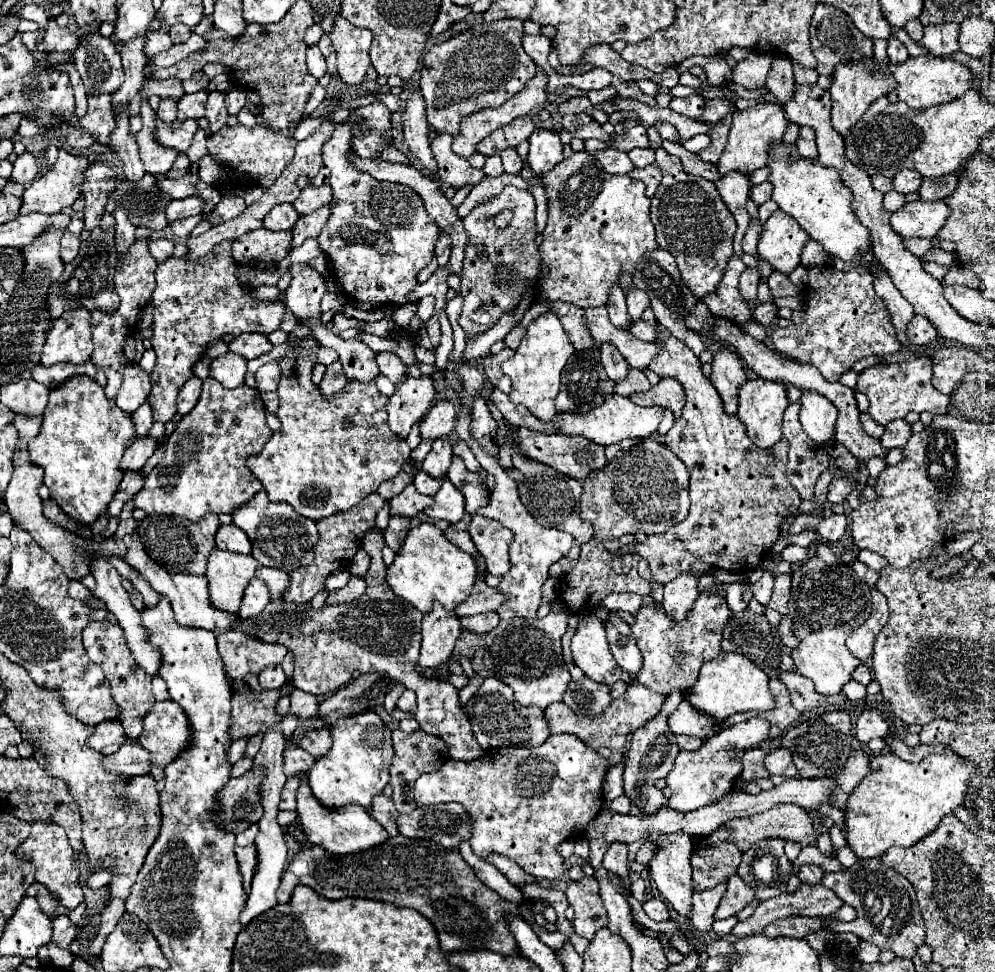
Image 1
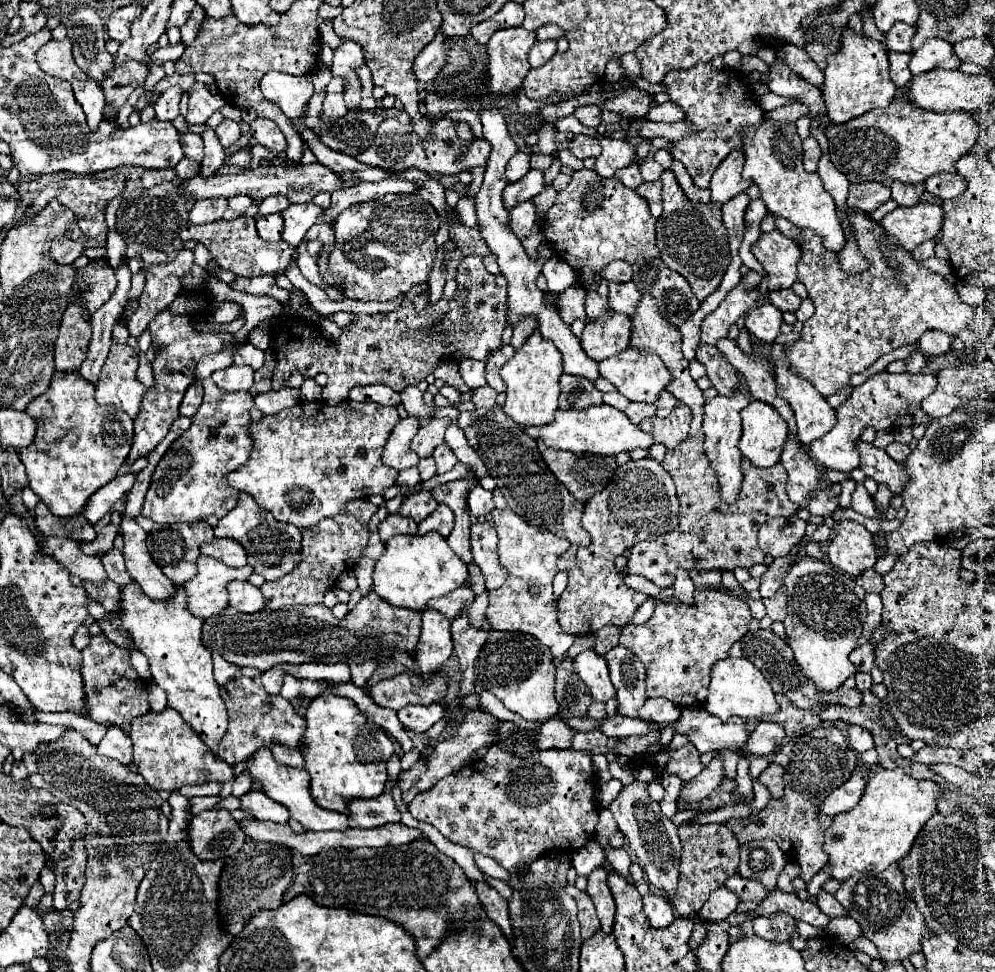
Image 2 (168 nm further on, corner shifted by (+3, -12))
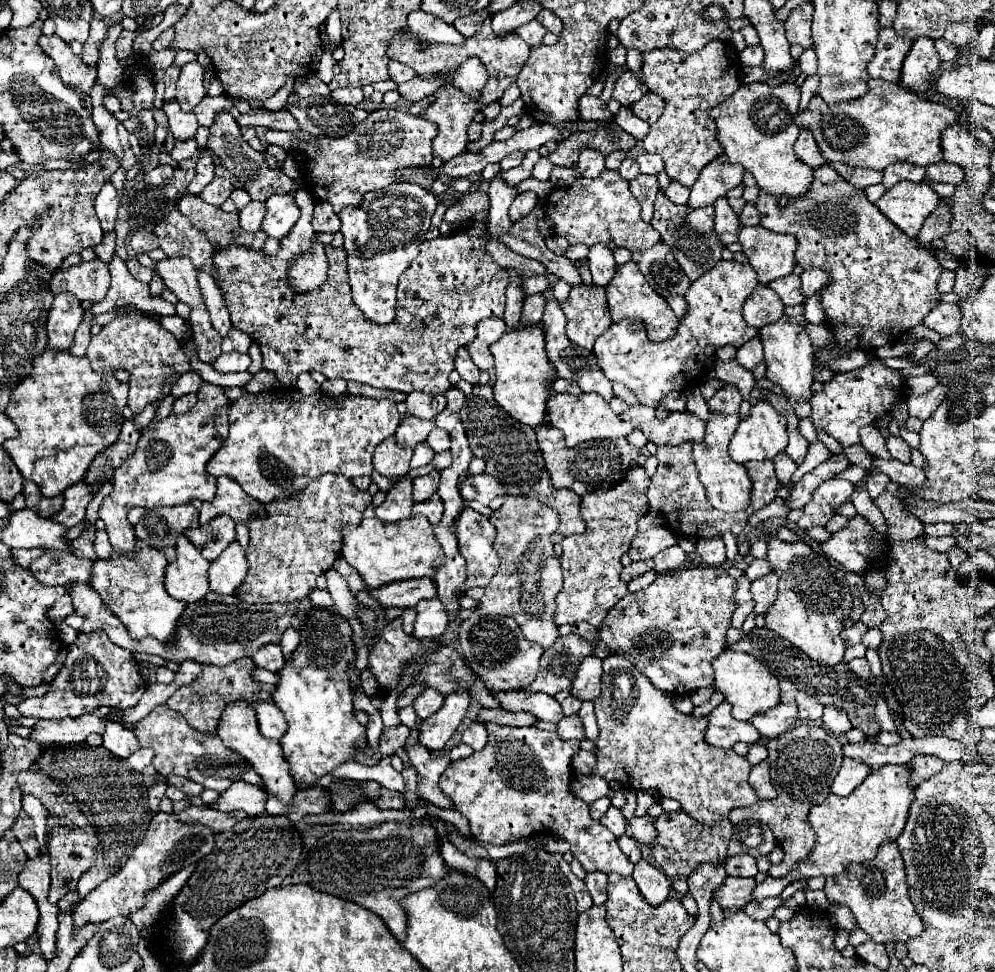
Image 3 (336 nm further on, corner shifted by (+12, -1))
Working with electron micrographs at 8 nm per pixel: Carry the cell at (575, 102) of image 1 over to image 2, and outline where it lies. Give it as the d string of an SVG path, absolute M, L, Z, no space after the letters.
M579 106L575 110L575 116L587 128L597 128L601 124L601 108L599 106Z

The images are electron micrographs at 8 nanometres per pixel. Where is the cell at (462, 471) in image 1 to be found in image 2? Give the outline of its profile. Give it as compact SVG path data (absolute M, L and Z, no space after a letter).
M479 484L469 492L469 498L467 498L467 504L469 504L469 512L471 516L487 516L491 514L491 510L495 508L495 502L493 502L493 492L489 490L483 490Z

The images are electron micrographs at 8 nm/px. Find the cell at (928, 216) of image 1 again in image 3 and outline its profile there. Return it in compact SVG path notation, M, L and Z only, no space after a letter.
M902 181L888 189L876 207L908 237L916 237L924 219L936 209L940 197L930 189L928 183Z

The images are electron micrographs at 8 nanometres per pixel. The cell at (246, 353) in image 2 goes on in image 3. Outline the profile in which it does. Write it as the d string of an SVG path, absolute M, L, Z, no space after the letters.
M232 327L230 333L222 339L222 351L224 351L224 353L230 353L230 351L246 353L248 347L250 347L250 343L252 343L252 339L250 339L246 333L242 333L240 329Z

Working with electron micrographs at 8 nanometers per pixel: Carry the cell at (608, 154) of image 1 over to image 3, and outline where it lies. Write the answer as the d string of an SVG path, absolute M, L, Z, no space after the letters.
M626 157L626 159L622 161L622 165L620 165L618 173L620 173L620 175L626 179L626 181L632 181L636 175L640 175L636 161L634 161L634 159L630 159L630 157Z

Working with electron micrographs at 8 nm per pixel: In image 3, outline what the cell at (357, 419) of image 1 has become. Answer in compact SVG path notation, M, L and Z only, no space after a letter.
M272 389L264 393L244 393L230 405L230 433L222 449L208 461L208 473L214 477L232 477L240 487L256 501L284 501L288 495L294 497L310 481L324 473L344 475L348 479L358 475L372 475L372 453L374 447L390 437L400 423L394 401L356 397L356 395L326 395L324 391L314 395L302 395L297 389Z

